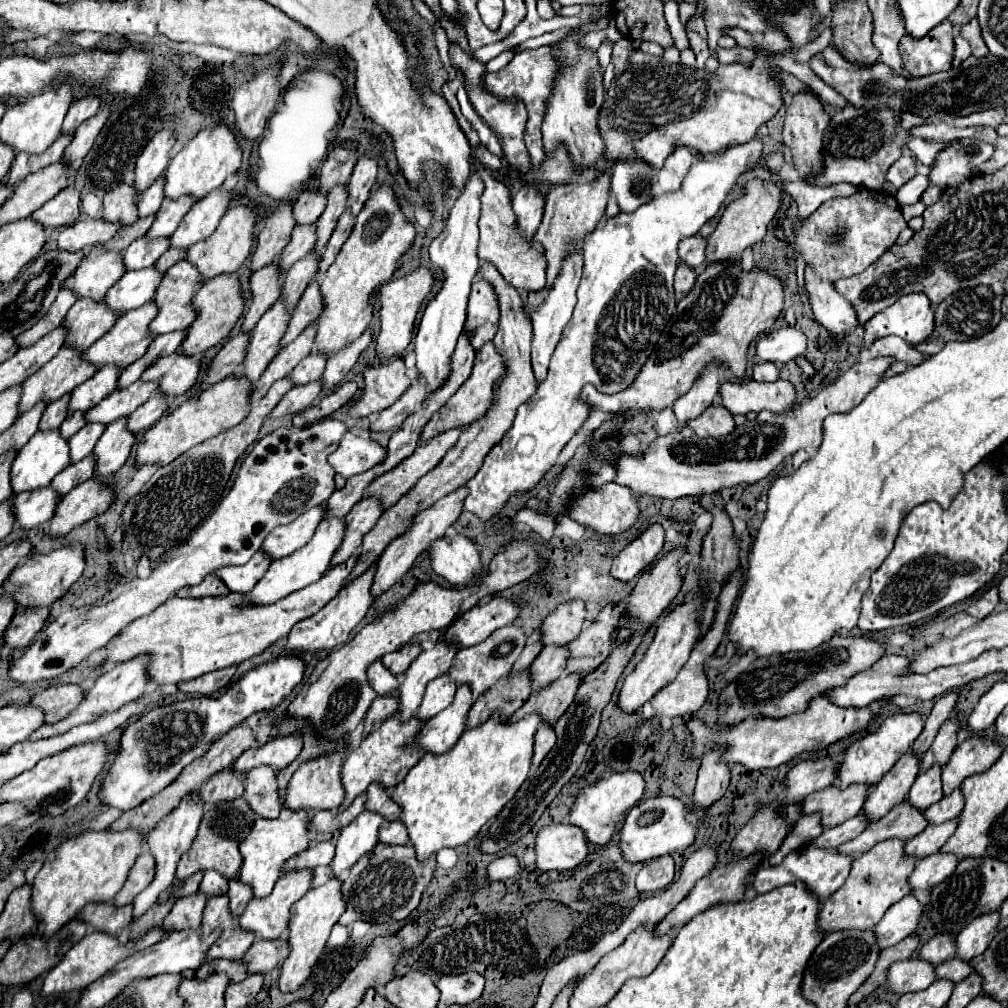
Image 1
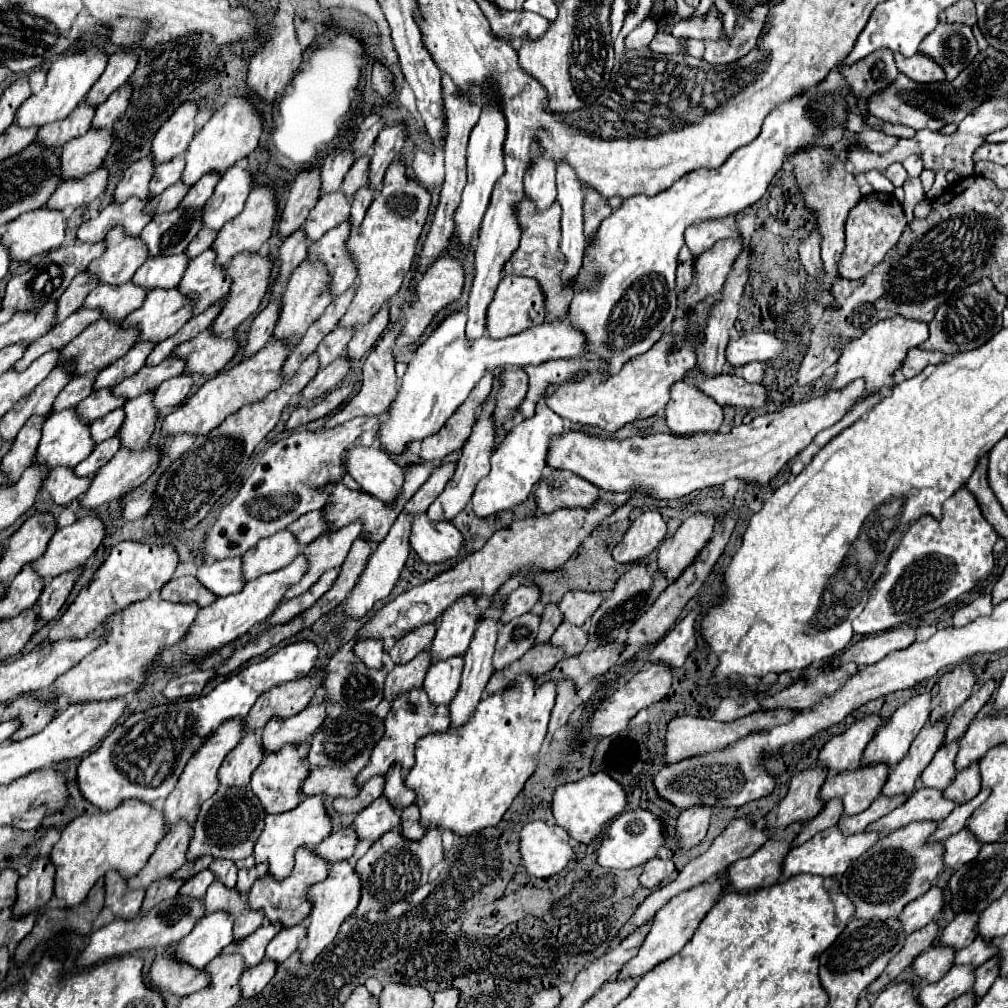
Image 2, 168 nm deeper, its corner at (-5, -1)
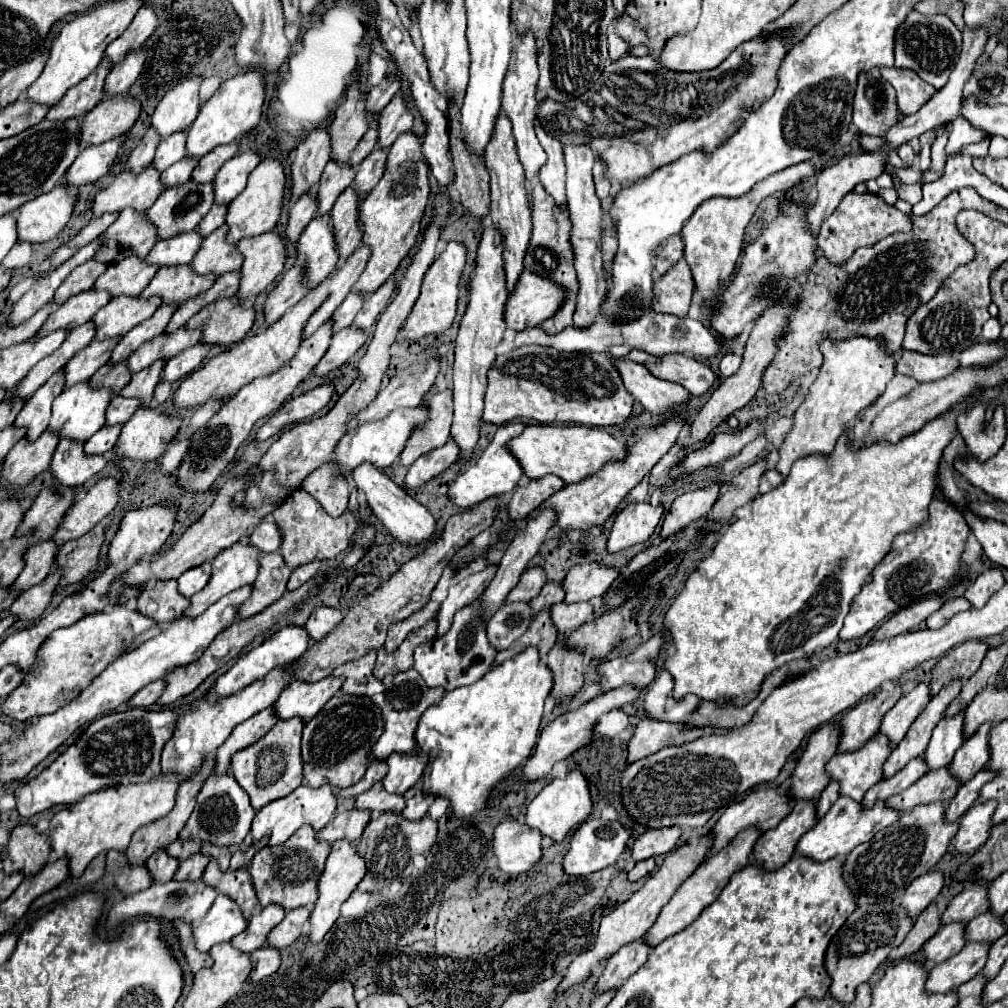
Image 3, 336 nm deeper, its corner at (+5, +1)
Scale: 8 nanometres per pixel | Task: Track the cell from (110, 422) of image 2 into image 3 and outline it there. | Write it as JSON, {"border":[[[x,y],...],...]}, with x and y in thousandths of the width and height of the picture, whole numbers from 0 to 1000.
{"border":[[[114,392],[106,404],[106,422],[126,420],[138,404],[140,404],[138,396],[124,396],[120,392]]]}

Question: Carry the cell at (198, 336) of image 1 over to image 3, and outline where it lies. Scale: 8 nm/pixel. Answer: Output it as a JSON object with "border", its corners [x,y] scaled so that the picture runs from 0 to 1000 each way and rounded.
{"border":[[[273,227],[255,235],[243,235],[241,239],[235,241],[235,247],[243,253],[243,259],[239,265],[241,275],[237,291],[233,295],[245,301],[249,293],[253,295],[273,279],[273,275],[283,265],[285,251],[283,241]]]}

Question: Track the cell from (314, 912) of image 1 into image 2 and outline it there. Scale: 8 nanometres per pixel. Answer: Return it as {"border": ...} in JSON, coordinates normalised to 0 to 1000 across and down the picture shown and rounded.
{"border":[[[332,856],[326,864],[326,870],[318,876],[313,876],[307,882],[307,894],[311,898],[307,906],[307,918],[305,918],[305,930],[303,930],[303,939],[299,939],[299,955],[307,957],[313,953],[313,949],[332,932],[338,916],[354,902],[356,898],[356,888],[358,888],[358,876],[354,872],[352,862],[344,856]]]}

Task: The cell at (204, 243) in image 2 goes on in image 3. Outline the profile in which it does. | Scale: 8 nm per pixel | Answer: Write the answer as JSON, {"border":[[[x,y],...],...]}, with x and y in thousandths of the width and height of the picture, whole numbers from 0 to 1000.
{"border":[[[217,201],[217,203],[211,203],[209,205],[209,209],[201,215],[201,219],[197,221],[197,231],[201,233],[201,235],[205,235],[205,233],[209,233],[215,225],[219,225],[221,221],[223,221],[223,213],[225,213],[225,203],[223,201]]]}

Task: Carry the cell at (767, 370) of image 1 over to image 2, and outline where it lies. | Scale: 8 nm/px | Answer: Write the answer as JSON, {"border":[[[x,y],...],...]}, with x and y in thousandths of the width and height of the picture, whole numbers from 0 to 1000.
{"border":[[[743,360],[743,362],[737,364],[737,370],[735,370],[735,374],[741,380],[755,380],[757,372],[759,372],[759,362],[757,360]]]}

